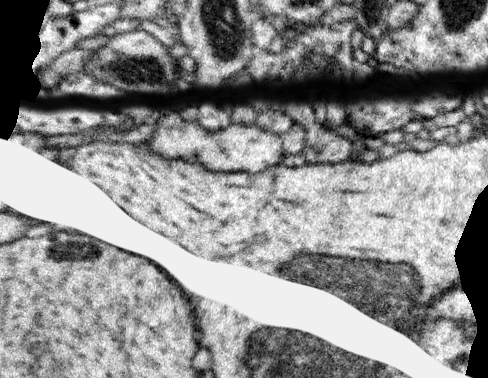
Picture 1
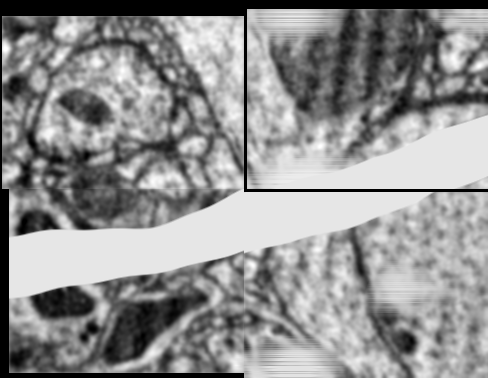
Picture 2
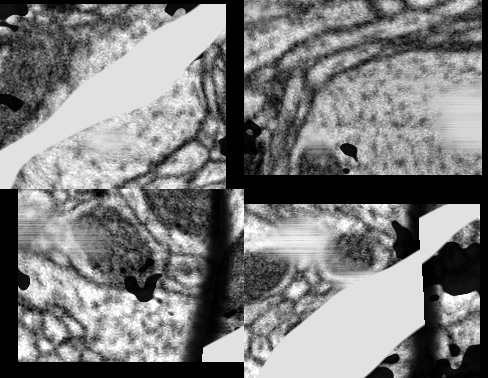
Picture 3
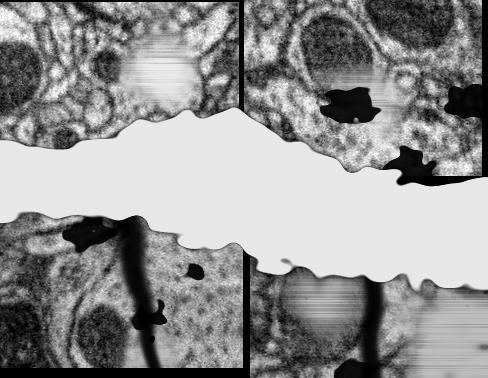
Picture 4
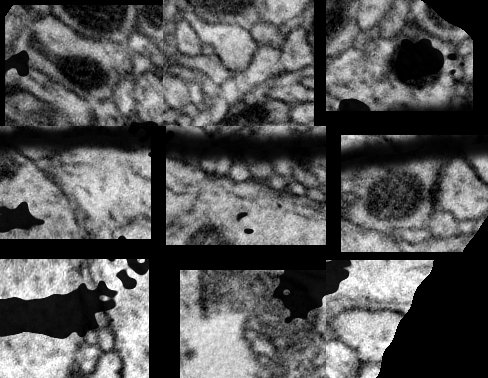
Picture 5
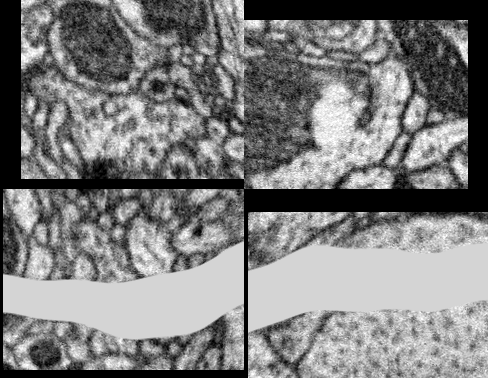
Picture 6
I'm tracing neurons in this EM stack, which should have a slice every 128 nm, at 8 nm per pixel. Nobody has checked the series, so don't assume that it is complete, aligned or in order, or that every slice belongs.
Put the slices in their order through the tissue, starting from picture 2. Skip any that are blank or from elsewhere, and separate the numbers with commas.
2, 1, 5, 6, 4, 3

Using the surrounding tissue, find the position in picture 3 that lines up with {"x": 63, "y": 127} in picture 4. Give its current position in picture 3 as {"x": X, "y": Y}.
{"x": 292, "y": 321}

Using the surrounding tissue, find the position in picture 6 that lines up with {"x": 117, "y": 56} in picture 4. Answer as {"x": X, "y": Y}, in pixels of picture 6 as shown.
{"x": 101, "y": 235}

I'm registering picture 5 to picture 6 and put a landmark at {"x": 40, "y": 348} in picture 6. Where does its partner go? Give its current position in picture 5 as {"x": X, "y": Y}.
{"x": 161, "y": 14}

